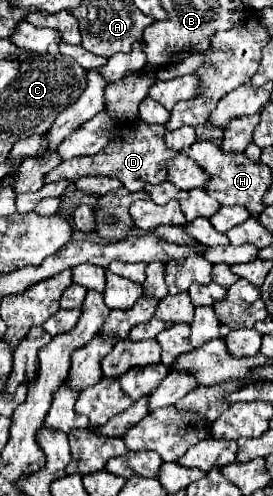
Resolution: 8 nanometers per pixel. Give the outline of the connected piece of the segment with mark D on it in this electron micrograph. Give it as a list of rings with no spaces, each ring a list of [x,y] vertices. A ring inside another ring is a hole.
[[[135,120],[127,126],[127,142],[109,142],[99,154],[95,156],[79,156],[79,158],[71,158],[61,162],[61,166],[57,166],[55,170],[51,170],[45,178],[45,182],[57,182],[57,180],[77,180],[81,176],[111,176],[111,178],[119,178],[121,184],[129,190],[129,192],[137,192],[143,190],[147,184],[159,184],[165,182],[165,162],[169,158],[175,158],[177,152],[165,146],[163,140],[165,134],[165,126],[163,124],[149,124],[143,120]]]

